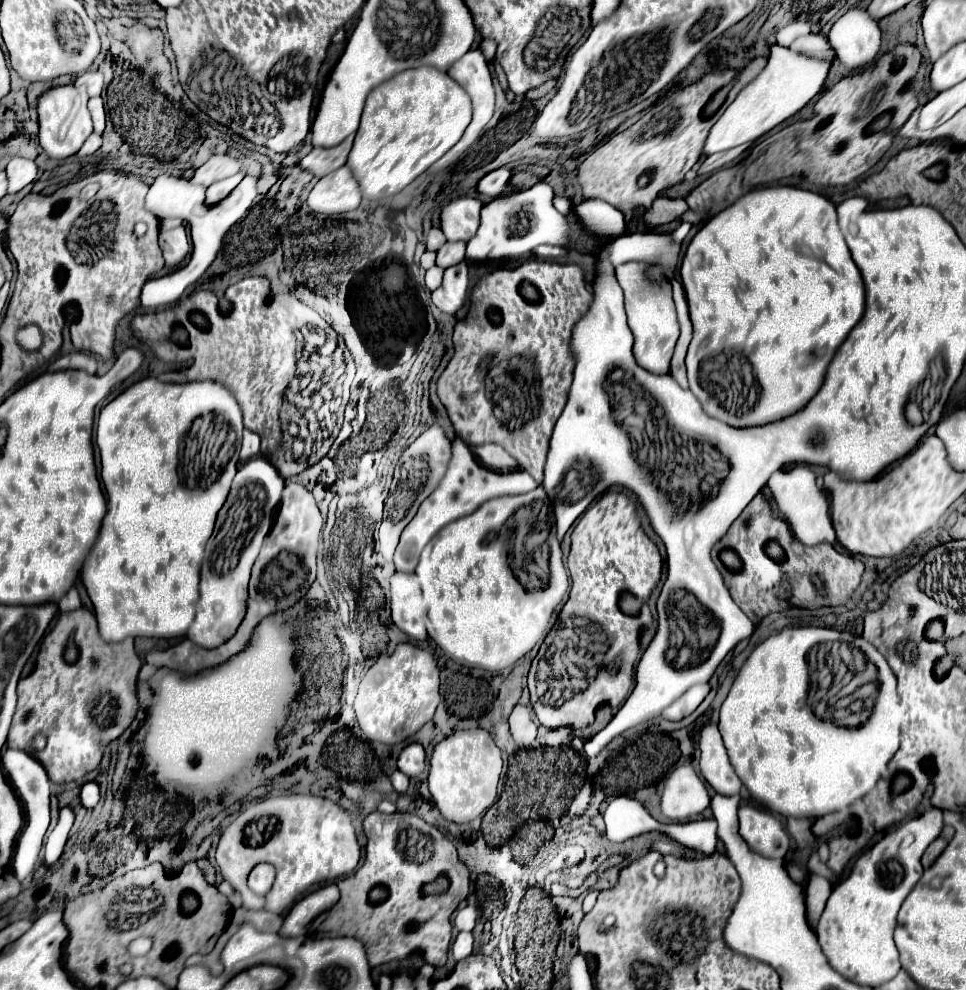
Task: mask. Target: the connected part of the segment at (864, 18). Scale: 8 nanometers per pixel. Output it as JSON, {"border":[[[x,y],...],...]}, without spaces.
{"border":[[[850,9],[832,25],[828,43],[844,67],[862,69],[870,65],[880,51],[882,35],[878,21],[864,9]]]}

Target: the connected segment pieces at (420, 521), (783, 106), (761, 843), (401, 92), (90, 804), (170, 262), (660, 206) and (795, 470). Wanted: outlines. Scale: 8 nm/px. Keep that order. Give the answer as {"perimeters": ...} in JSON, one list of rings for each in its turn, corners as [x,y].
{"perimeters":[[[[454,437],[452,441],[452,461],[448,465],[448,471],[444,475],[444,479],[440,481],[440,485],[436,487],[436,491],[420,505],[416,517],[408,523],[408,527],[402,531],[396,555],[394,555],[394,565],[396,571],[402,573],[414,573],[416,565],[418,565],[418,557],[424,549],[424,545],[448,523],[476,511],[476,507],[480,507],[484,501],[500,497],[500,495],[520,495],[520,493],[528,493],[532,489],[536,489],[538,483],[526,473],[526,471],[514,471],[514,473],[494,473],[488,471],[486,467],[478,465],[474,455],[470,453],[468,445],[460,439]]],[[[774,45],[768,57],[768,65],[762,69],[762,73],[738,93],[734,103],[724,111],[724,115],[710,129],[704,153],[712,155],[712,153],[728,151],[748,141],[756,141],[758,137],[774,129],[778,123],[792,117],[822,89],[828,69],[830,69],[828,61],[812,59],[790,51],[788,47]]],[[[744,805],[738,809],[740,819],[740,835],[752,847],[752,851],[764,857],[784,857],[790,839],[782,827],[782,823],[768,811],[762,811],[752,805]]],[[[434,67],[402,71],[396,77],[372,89],[372,93],[366,99],[354,147],[348,155],[348,167],[354,179],[358,181],[362,195],[366,199],[386,199],[400,193],[418,175],[422,175],[434,161],[438,161],[446,151],[450,151],[454,143],[458,143],[470,119],[472,119],[472,107],[466,91],[454,79],[450,79],[446,73]]],[[[94,781],[92,783],[86,783],[82,787],[80,799],[82,799],[82,805],[86,809],[94,809],[98,805],[98,801],[100,801],[100,787],[98,787],[98,783],[94,783]]],[[[180,225],[176,229],[162,231],[160,233],[160,247],[162,247],[162,253],[164,253],[166,267],[180,265],[186,259],[186,255],[190,253],[190,243],[188,243],[188,237],[186,237],[186,229]]],[[[658,197],[652,205],[652,223],[650,227],[662,225],[662,223],[670,223],[674,219],[678,219],[684,211],[688,209],[684,199],[668,199],[668,197]]],[[[796,465],[792,469],[778,469],[768,479],[768,487],[778,503],[780,513],[786,517],[786,521],[792,525],[794,535],[804,545],[836,541],[836,533],[834,533],[832,521],[830,521],[830,511],[828,511],[828,497],[822,489],[816,487],[816,475],[806,465]]]]}

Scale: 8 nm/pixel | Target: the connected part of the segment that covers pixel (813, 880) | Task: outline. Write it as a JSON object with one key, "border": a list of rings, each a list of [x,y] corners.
{"border":[[[810,875],[808,885],[806,885],[806,919],[808,919],[812,931],[816,931],[818,919],[830,897],[830,891],[832,891],[832,885],[824,877]]]}

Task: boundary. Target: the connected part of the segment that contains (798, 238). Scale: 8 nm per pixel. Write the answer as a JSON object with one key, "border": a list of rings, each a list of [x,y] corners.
{"border":[[[794,187],[754,189],[746,193],[744,197],[740,197],[728,209],[720,211],[690,241],[686,255],[682,259],[680,277],[686,289],[686,297],[690,305],[690,319],[694,325],[694,337],[692,337],[692,343],[686,355],[690,391],[698,397],[702,409],[710,417],[720,419],[722,423],[728,423],[730,427],[760,427],[760,425],[776,423],[778,419],[786,419],[788,415],[794,415],[796,411],[804,409],[808,401],[816,395],[816,391],[822,387],[826,369],[832,357],[836,355],[838,347],[846,341],[846,335],[856,327],[856,323],[864,315],[864,283],[862,283],[856,263],[850,257],[848,245],[840,233],[840,227],[836,223],[836,207],[822,195],[804,191],[804,189],[794,189]]]}

